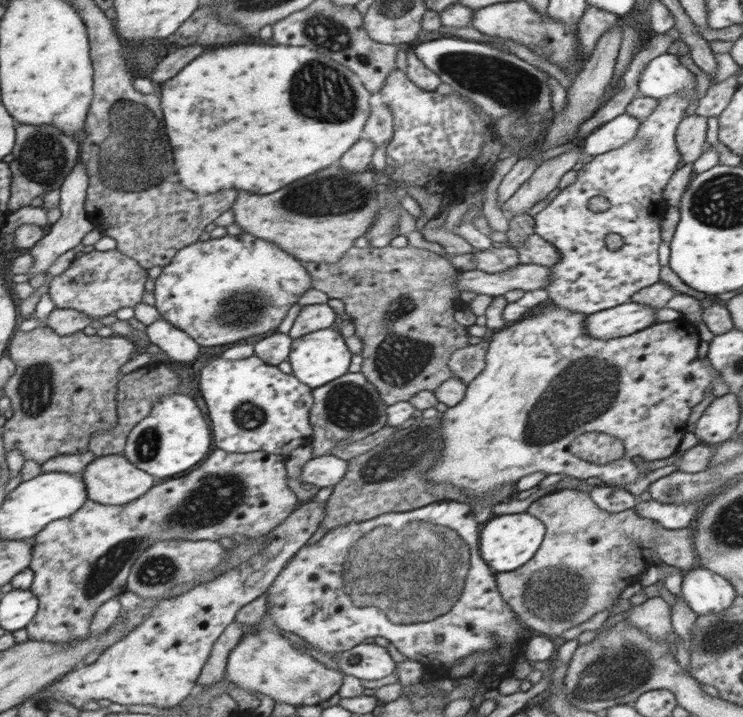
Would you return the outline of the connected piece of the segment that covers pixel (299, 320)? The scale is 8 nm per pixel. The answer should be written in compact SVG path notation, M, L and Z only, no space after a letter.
M327 303L304 305L292 322L287 336L293 339L317 330L329 329L333 320L335 312Z

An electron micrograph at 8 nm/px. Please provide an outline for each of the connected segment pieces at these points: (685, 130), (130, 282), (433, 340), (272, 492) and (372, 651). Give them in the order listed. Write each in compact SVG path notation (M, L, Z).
M692 115L682 118L675 139L683 164L692 163L707 146L705 142L705 117Z
M92 251L74 259L70 266L49 283L48 295L55 308L75 309L91 318L109 316L121 308L135 308L143 302L147 288L147 268L138 260L119 252Z
M387 246L384 248L351 248L346 255L341 259L331 263L306 263L307 272L311 279L311 288L319 290L326 294L328 298L337 298L342 300L344 304L344 313L348 314L354 324L354 335L362 342L362 349L360 352L362 363L360 371L363 376L376 389L378 389L378 395L381 397L383 404L392 405L398 402L409 400L416 392L429 391L433 392L437 387L441 386L443 382L451 378L451 368L449 368L449 360L451 360L451 352L455 352L457 348L463 348L471 344L471 328L464 327L463 324L459 324L459 320L455 320L455 312L459 312L462 306L468 305L463 302L462 296L459 296L460 290L455 287L456 275L461 271L460 268L455 268L455 264L451 264L451 260L447 260L429 250L421 248L412 248L412 246L404 246L404 248L392 248Z
M216 449L195 470L151 488L146 495L129 504L113 506L89 499L75 515L49 524L33 539L30 567L36 575L30 590L39 598L40 607L33 622L25 628L30 640L71 644L90 636L91 623L99 607L127 590L135 561L155 541L181 539L219 542L219 538L231 538L233 534L261 536L284 523L298 504L295 494L287 487L284 462L285 458L275 453L231 453Z
M359 643L339 653L337 666L341 672L359 680L379 680L393 672L393 659L389 658L385 647Z

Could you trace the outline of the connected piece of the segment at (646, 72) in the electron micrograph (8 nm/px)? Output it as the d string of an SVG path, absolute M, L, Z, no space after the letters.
M661 54L652 58L639 75L638 94L656 100L682 92L689 101L697 98L695 77L679 63L677 56Z

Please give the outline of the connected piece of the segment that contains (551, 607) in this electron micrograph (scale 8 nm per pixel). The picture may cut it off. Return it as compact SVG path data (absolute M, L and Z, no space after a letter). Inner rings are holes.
M562 490L541 496L537 501L531 502L526 511L544 525L543 544L538 546L525 566L498 574L498 590L515 612L516 618L527 628L536 630L545 637L561 637L565 630L589 620L593 614L603 612L606 608L611 608L611 605L617 606L619 600L623 600L623 592L627 592L631 584L639 582L647 567L653 564L663 563L683 571L699 565L691 528L665 530L655 521L639 518L634 507L622 512L607 513L597 508L589 500L588 494Z

